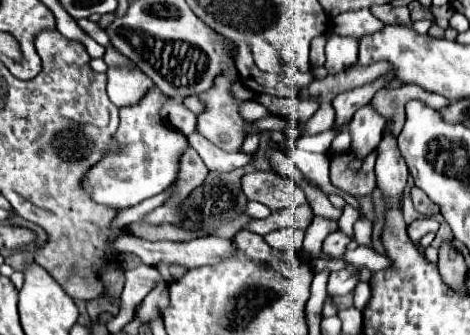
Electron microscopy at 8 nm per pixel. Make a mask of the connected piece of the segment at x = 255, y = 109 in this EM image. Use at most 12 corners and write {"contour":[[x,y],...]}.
{"contour":[[247,100],[241,106],[243,118],[249,122],[271,116],[257,100]]}

